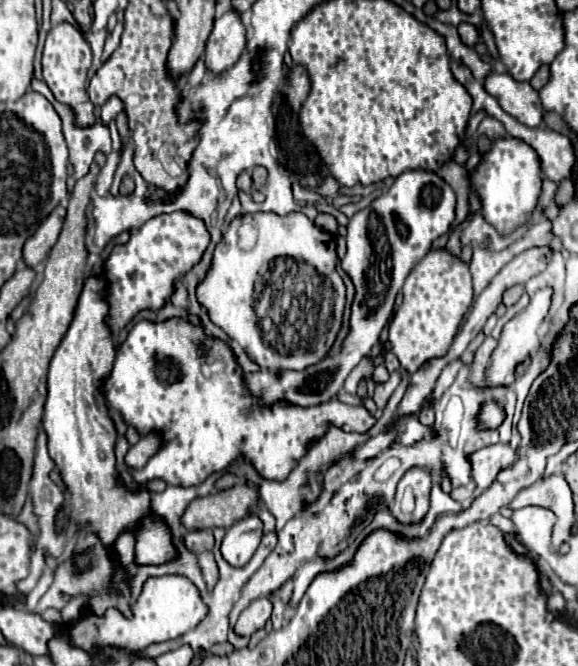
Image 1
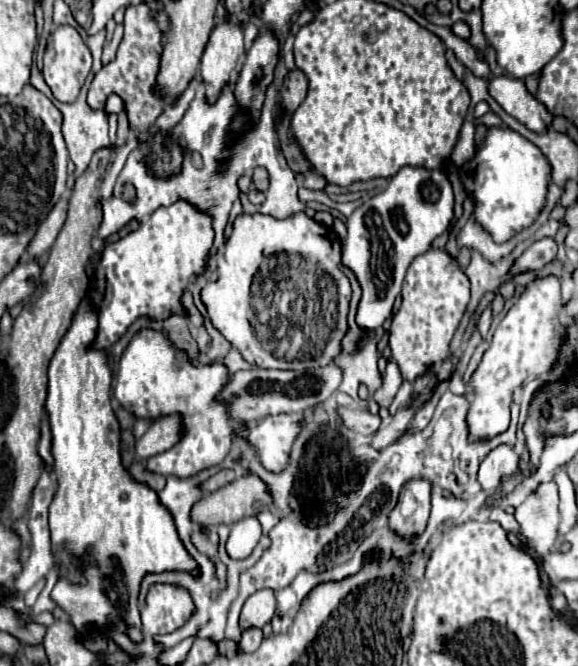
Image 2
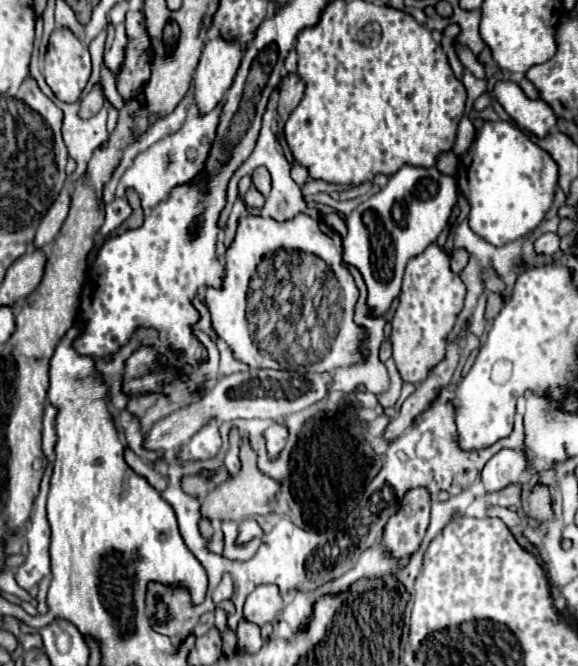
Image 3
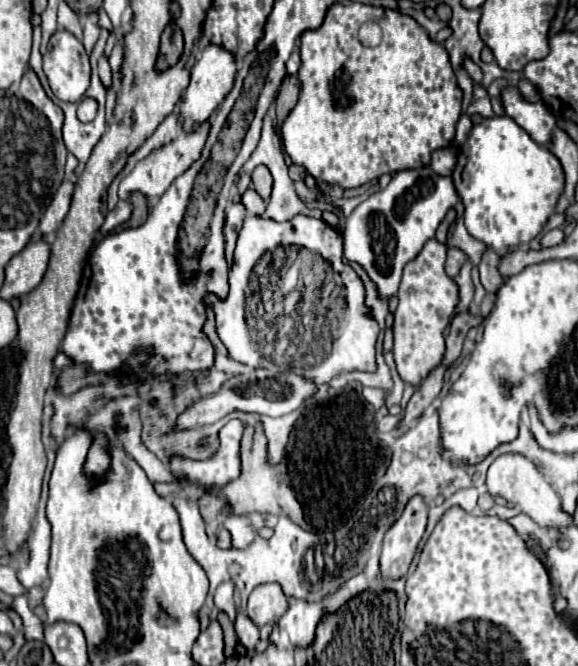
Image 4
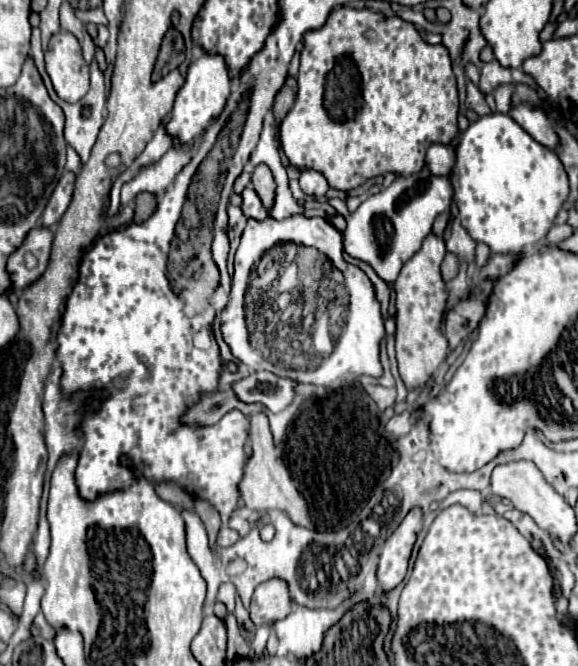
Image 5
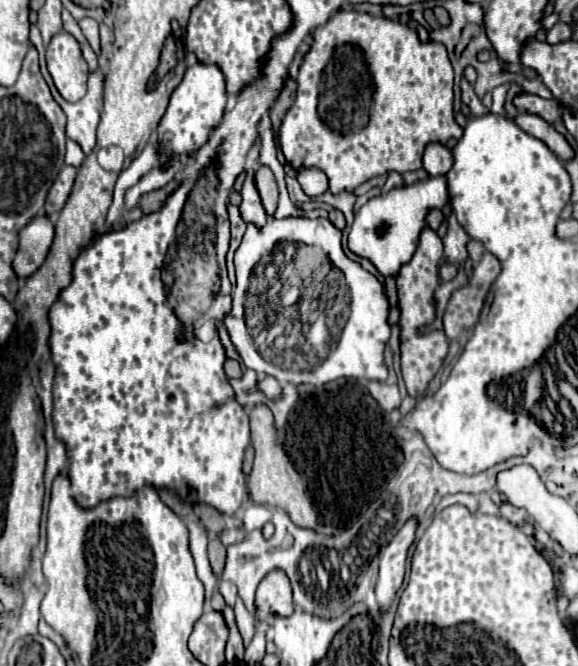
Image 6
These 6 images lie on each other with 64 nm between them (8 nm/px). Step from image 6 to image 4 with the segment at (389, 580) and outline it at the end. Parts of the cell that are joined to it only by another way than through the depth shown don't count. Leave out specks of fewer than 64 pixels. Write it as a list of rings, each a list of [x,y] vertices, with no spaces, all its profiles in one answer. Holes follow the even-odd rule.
[[[414,496],[408,502],[400,520],[388,530],[388,536],[384,536],[382,556],[380,556],[382,576],[388,576],[392,580],[406,576],[416,546],[424,534],[426,518],[428,518],[428,506],[420,496]]]

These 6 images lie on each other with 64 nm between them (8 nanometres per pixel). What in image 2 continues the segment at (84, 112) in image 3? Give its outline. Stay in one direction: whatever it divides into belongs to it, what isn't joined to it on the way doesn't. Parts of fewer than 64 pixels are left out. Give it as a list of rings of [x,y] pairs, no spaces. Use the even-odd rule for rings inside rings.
[[[146,4],[128,6],[126,20],[124,20],[124,40],[118,48],[116,60],[106,64],[92,80],[88,90],[88,106],[92,110],[102,110],[110,92],[118,94],[124,100],[130,128],[140,130],[140,138],[148,140],[144,130],[162,114],[164,100],[152,92],[158,66],[160,66],[160,52],[162,52],[162,30],[156,22],[156,12],[152,12]]]

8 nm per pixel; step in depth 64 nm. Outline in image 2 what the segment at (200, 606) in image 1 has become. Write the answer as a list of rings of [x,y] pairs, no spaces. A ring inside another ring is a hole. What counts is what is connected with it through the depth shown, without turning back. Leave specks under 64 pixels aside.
[[[154,584],[146,596],[146,610],[142,610],[142,630],[126,628],[126,634],[140,642],[146,634],[166,634],[180,628],[190,614],[194,612],[194,604],[190,596],[174,586],[168,584]]]

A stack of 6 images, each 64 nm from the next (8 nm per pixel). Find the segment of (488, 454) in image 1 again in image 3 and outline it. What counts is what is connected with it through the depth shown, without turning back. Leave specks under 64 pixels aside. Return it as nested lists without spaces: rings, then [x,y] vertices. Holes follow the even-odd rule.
[[[500,450],[482,470],[482,482],[486,492],[500,492],[510,484],[520,484],[520,476],[526,472],[528,460],[522,452]]]

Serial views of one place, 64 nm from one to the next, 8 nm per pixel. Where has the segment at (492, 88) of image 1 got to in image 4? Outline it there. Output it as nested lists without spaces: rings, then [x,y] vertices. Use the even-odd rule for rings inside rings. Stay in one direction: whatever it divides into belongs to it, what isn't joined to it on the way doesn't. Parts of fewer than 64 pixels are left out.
[[[506,88],[502,92],[502,102],[506,116],[514,118],[514,122],[518,122],[518,126],[522,126],[534,138],[534,142],[540,146],[550,146],[556,118],[548,104],[526,102],[516,88]]]

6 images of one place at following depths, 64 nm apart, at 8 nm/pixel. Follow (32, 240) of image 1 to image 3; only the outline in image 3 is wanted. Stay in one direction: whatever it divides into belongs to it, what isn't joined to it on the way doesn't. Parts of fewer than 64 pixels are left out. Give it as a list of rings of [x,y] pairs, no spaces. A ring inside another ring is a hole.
[[[64,188],[58,194],[56,202],[50,206],[50,210],[46,212],[46,216],[42,218],[42,222],[36,230],[36,240],[34,240],[36,248],[42,248],[42,246],[46,246],[48,242],[54,240],[54,236],[60,232],[60,228],[62,228],[66,216],[68,216],[68,208],[70,208],[70,194]]]

